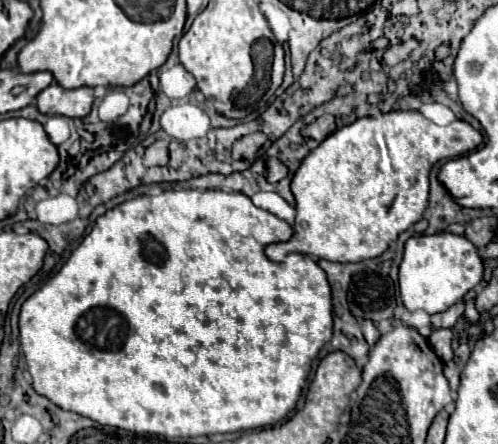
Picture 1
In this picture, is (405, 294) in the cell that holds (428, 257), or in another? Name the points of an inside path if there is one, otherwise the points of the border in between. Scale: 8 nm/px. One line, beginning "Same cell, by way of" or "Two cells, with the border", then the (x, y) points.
Same cell, by way of (421, 274)

